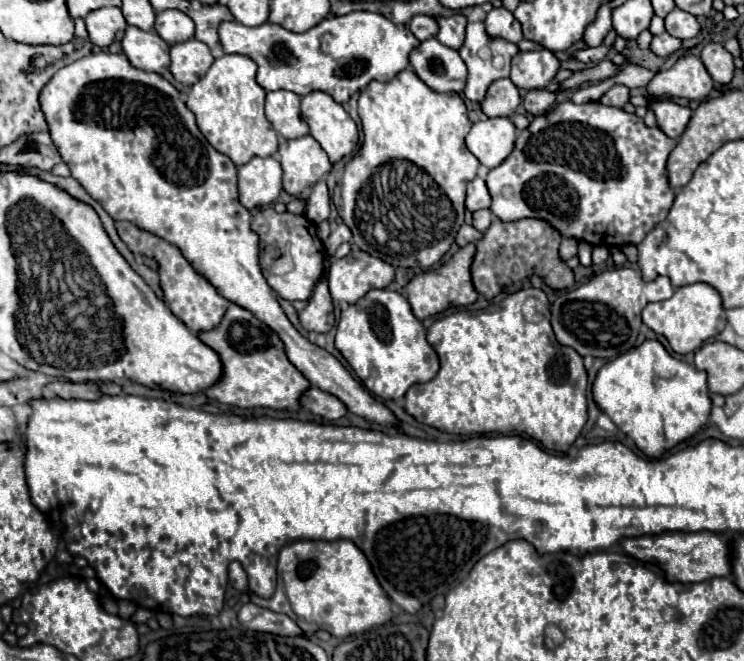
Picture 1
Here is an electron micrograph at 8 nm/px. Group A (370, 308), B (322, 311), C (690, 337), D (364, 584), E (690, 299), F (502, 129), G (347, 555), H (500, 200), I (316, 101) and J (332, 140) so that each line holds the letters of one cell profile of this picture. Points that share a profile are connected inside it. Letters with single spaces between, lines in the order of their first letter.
A
B
C E
D G
F
H
I J

